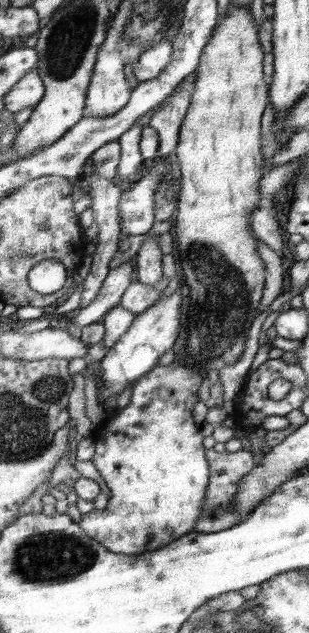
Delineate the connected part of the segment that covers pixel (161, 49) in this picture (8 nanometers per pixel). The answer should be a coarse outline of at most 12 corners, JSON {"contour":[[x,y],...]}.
{"contour":[[164,38],[134,61],[141,83],[156,78],[170,63],[172,41]]}

